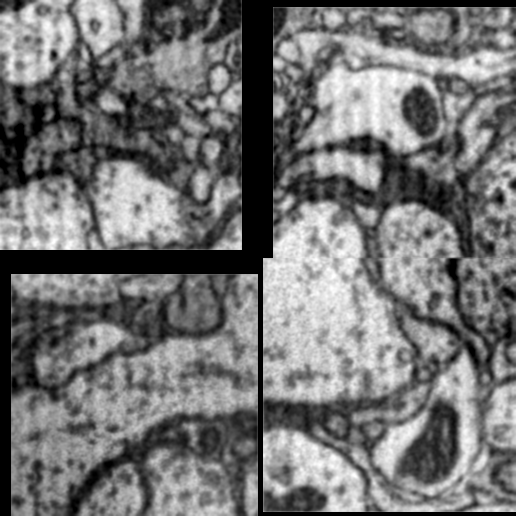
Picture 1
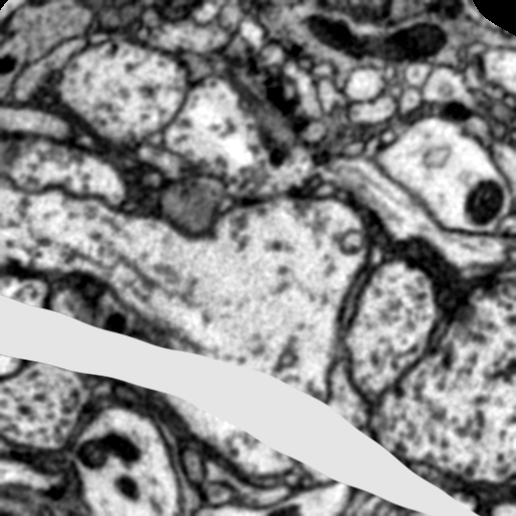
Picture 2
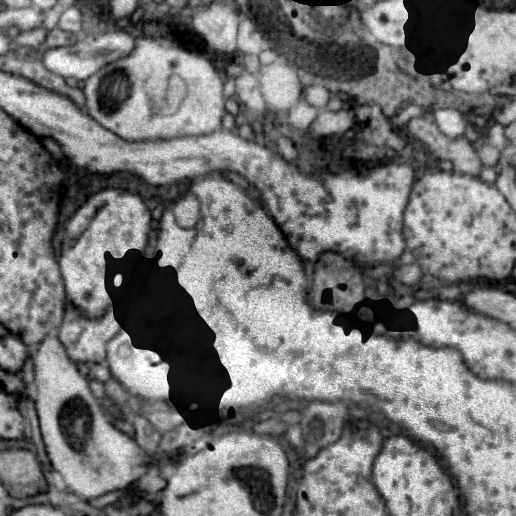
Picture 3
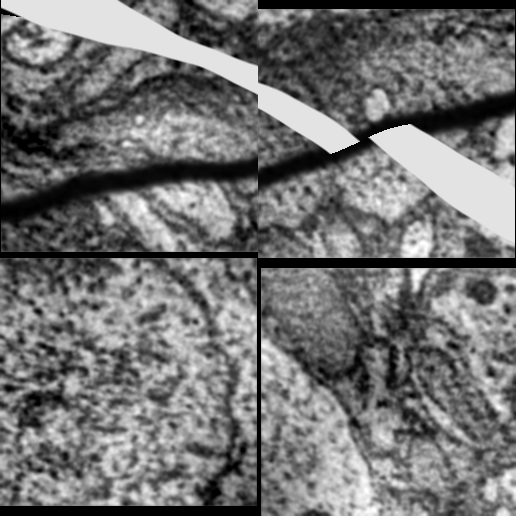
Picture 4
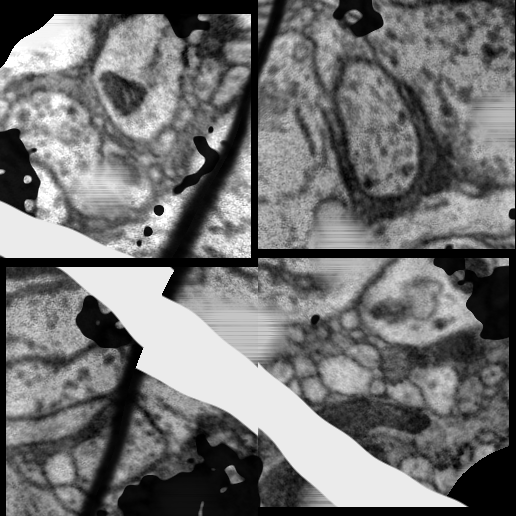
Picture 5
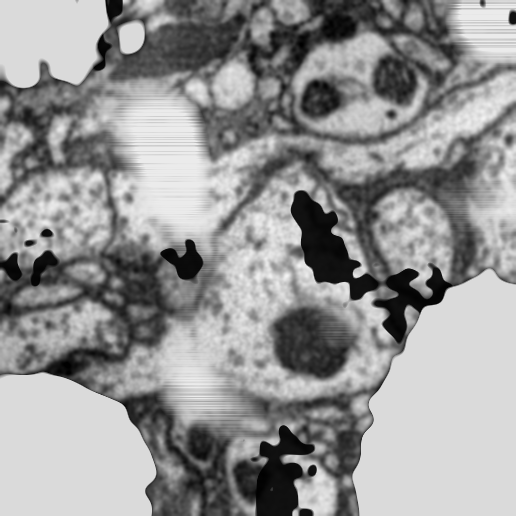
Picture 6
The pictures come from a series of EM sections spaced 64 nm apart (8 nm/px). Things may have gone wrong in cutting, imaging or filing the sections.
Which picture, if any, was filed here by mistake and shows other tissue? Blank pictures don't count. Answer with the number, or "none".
4

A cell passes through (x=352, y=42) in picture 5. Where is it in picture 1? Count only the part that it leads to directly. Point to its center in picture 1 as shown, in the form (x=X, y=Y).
(x=435, y=343)

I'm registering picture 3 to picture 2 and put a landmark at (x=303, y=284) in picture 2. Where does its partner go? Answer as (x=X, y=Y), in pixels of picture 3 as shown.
(x=197, y=277)

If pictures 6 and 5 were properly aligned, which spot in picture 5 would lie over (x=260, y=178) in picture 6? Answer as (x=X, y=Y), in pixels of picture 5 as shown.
(x=292, y=286)

